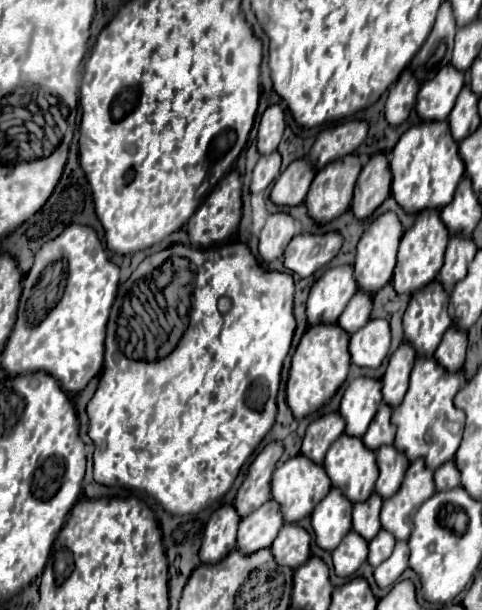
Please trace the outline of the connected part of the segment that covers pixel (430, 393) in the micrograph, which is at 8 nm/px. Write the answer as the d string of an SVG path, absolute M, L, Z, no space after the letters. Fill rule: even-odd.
M418 357L410 375L410 387L400 405L392 409L392 423L396 425L396 439L394 447L404 451L410 461L424 457L428 469L438 469L442 463L450 461L460 445L462 427L464 427L464 413L454 407L454 395L464 385L464 371L448 373L434 357ZM444 421L454 423L456 429L450 433L444 427Z

